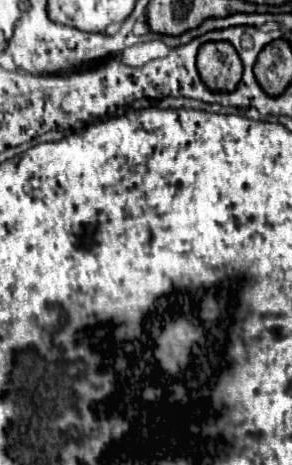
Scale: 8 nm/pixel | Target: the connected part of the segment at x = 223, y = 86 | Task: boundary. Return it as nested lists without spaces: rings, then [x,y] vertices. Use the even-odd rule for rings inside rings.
[[[207,42],[199,50],[199,76],[211,92],[233,92],[243,66],[235,48],[227,42]]]

